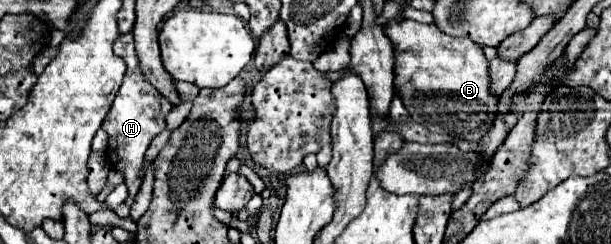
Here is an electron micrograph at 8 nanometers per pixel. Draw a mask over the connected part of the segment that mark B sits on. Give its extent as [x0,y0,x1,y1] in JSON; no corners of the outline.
[385,21,499,143]

